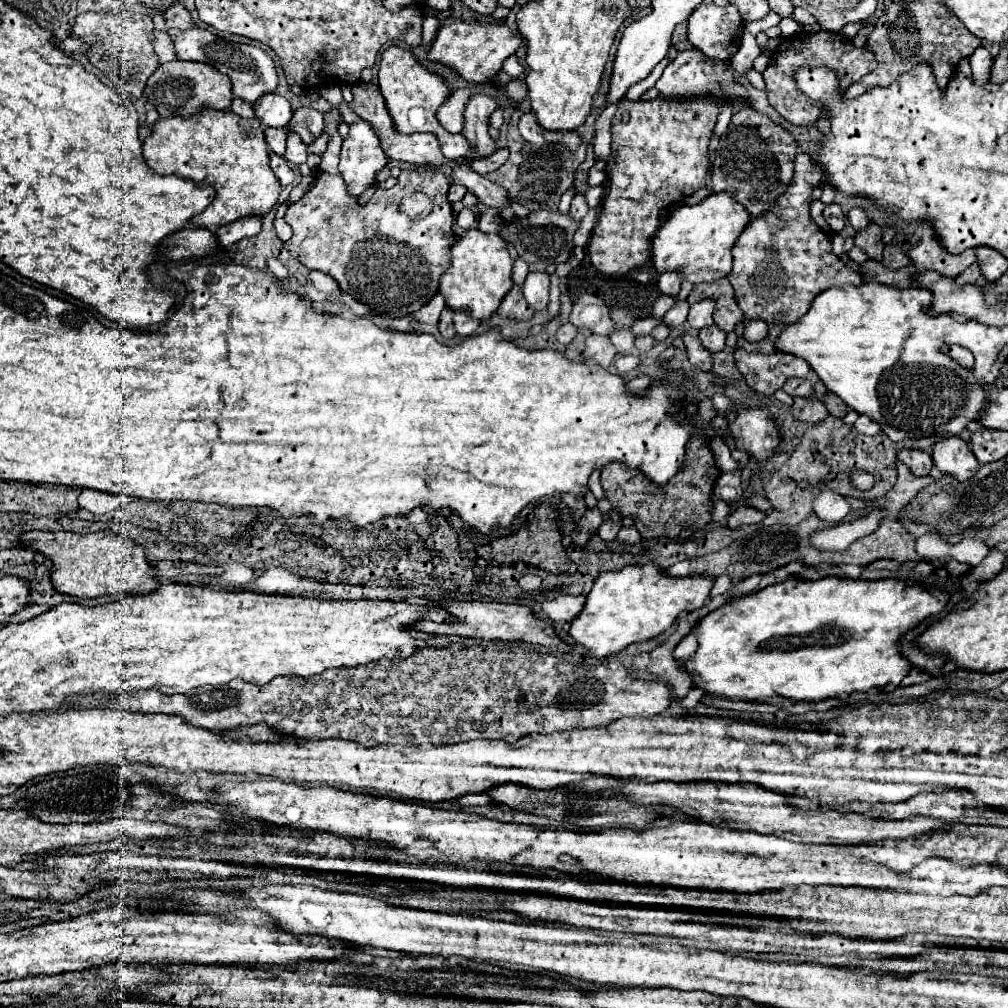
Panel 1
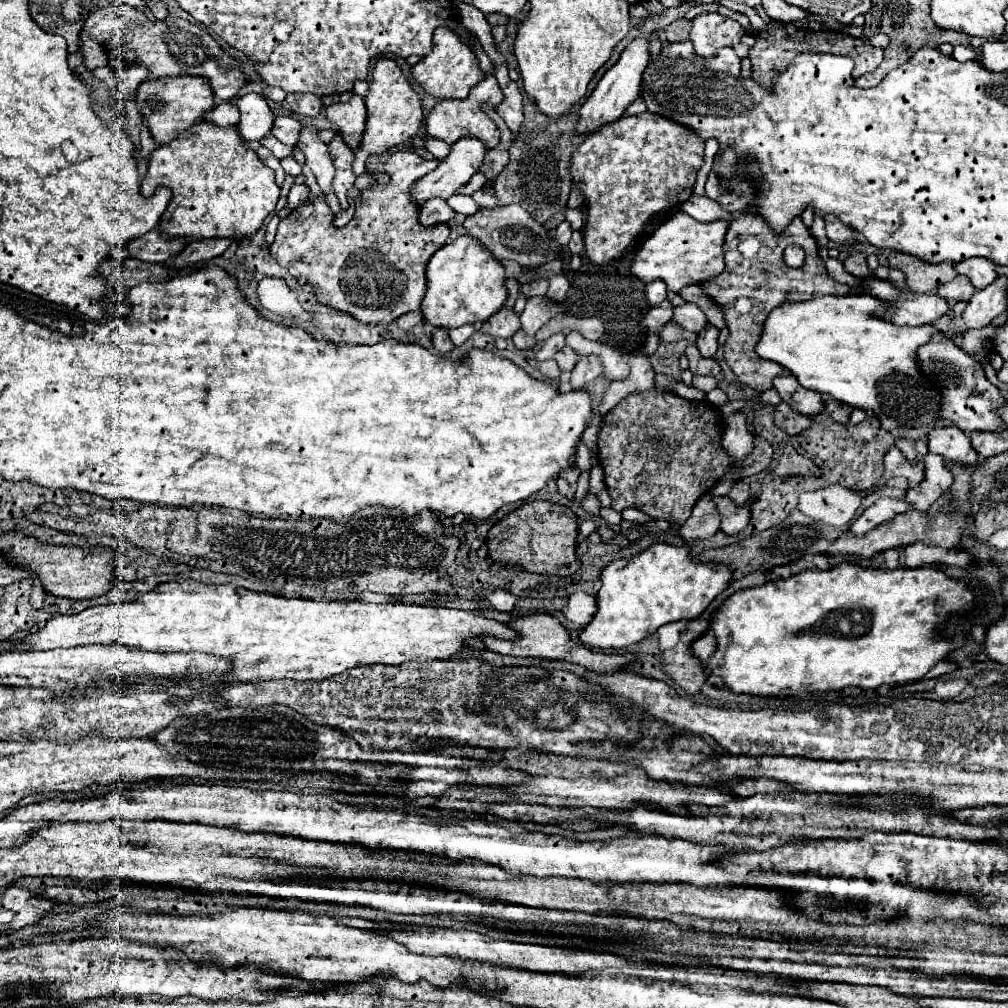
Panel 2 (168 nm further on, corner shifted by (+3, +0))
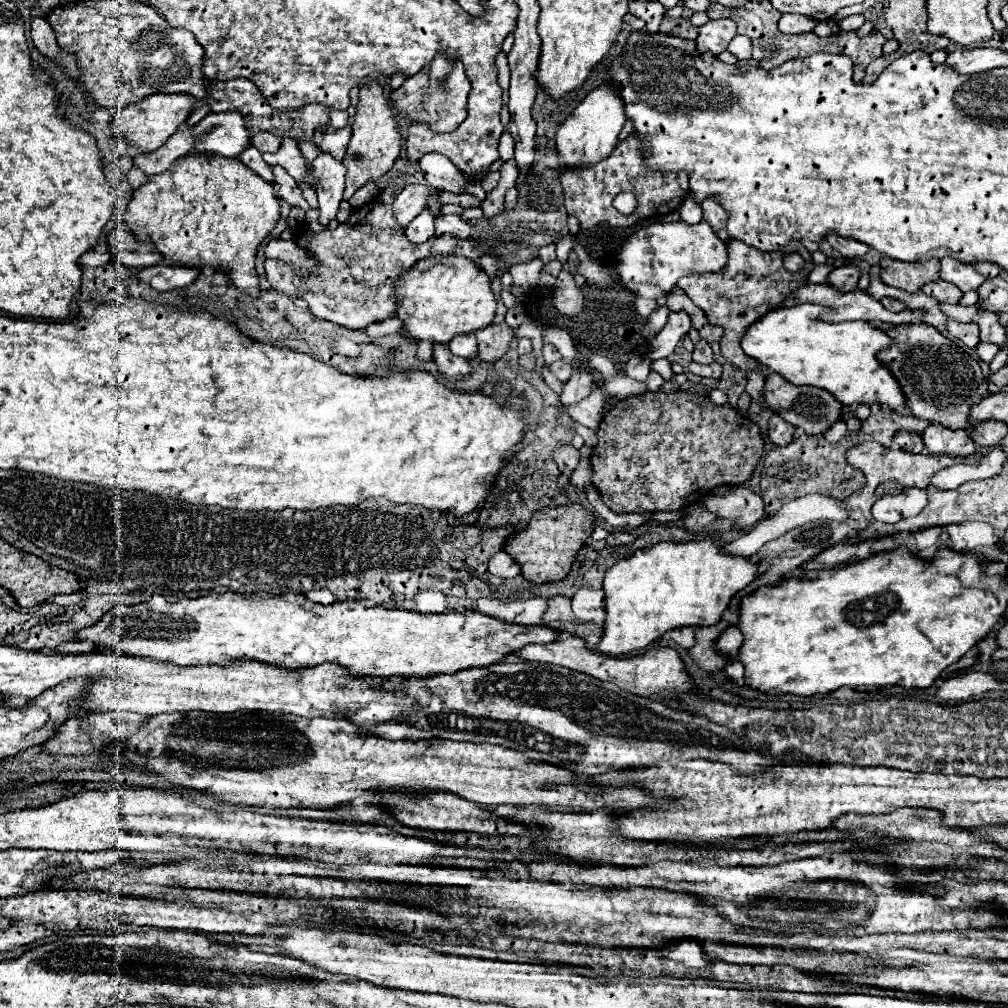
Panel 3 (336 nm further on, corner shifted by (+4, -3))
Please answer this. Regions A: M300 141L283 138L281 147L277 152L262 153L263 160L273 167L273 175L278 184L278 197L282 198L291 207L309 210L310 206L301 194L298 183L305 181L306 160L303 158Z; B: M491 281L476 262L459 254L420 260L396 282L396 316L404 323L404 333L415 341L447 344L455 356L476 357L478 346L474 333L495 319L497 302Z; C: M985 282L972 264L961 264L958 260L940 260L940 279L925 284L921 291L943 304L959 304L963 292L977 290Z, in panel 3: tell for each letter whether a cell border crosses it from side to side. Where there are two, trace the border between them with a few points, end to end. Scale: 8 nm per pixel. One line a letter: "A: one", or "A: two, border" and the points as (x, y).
A: two, border (273, 167), (276, 164), (281, 166), (298, 182)
B: two, border (473, 333), (458, 333), (446, 343)
C: two, border (939, 279), (951, 281), (962, 292)

